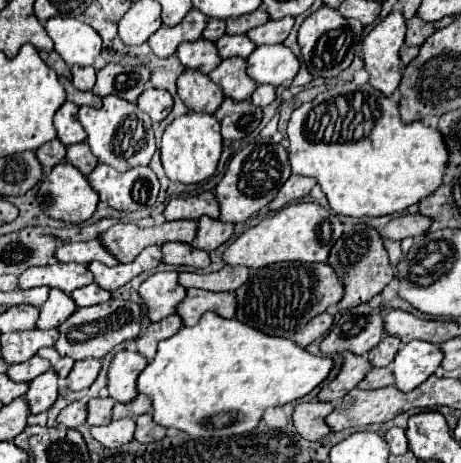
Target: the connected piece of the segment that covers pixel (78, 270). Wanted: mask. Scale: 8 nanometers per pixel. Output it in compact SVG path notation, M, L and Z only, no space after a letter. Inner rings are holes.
M51 263L45 267L31 267L19 275L19 289L33 287L51 287L61 289L63 293L71 293L73 289L85 287L93 283L93 275L87 265L81 263Z

